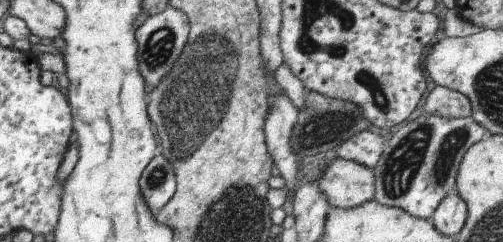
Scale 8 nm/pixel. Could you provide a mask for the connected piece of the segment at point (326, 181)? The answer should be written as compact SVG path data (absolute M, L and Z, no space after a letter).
M335 158L323 167L316 186L329 206L349 209L372 199L374 175L371 168Z

